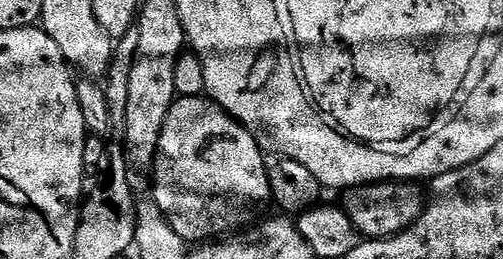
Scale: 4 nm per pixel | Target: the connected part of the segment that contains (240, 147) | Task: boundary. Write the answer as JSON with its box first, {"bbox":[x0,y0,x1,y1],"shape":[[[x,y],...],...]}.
{"bbox":[152,96,271,243],"shape":[[[209,96],[178,97],[164,119],[164,127],[162,128],[160,143],[158,144],[158,154],[154,160],[152,200],[154,200],[154,202],[160,207],[160,211],[164,211],[168,223],[173,229],[181,232],[183,241],[187,243],[206,243],[211,239],[218,239],[223,235],[233,234],[235,231],[241,230],[243,226],[247,224],[245,221],[253,215],[254,208],[256,208],[257,205],[262,205],[265,201],[269,202],[271,200],[270,184],[268,183],[268,171],[266,170],[266,157],[264,156],[264,152],[260,146],[257,145],[256,139],[249,134],[249,131],[246,130],[240,122],[231,118],[215,101],[211,101]]]}

